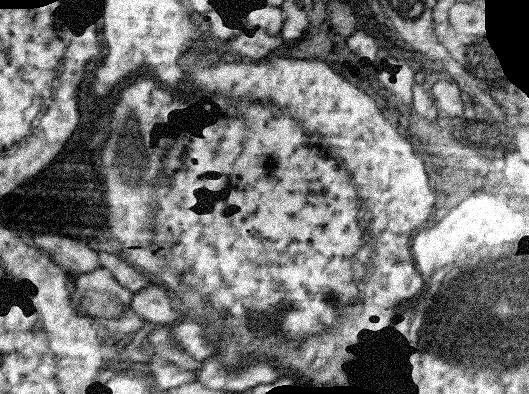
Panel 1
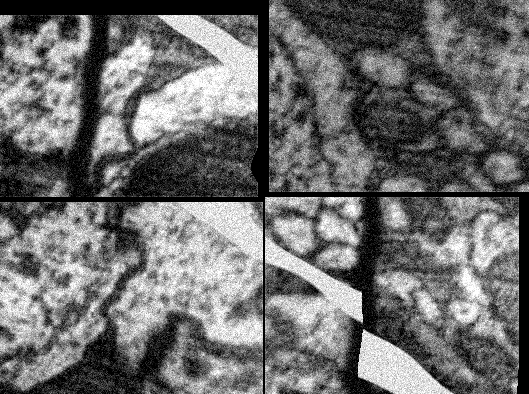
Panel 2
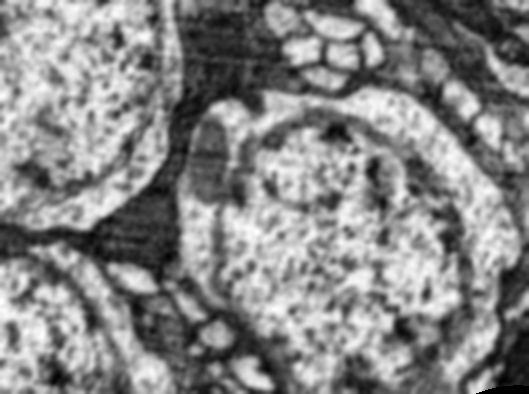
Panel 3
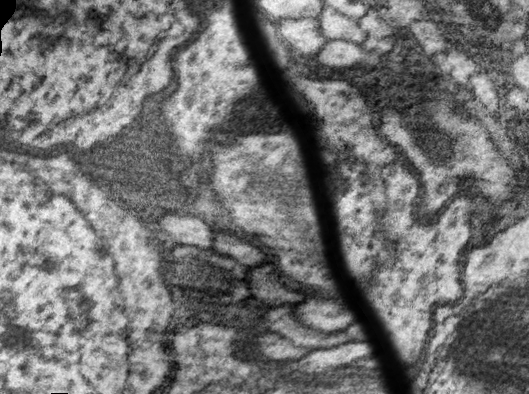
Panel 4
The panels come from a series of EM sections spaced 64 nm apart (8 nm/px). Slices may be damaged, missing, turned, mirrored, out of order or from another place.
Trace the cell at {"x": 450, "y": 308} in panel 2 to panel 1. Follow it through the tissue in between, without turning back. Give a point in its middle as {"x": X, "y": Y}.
{"x": 447, "y": 97}

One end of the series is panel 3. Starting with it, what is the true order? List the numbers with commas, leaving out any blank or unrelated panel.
3, 1, 2, 4

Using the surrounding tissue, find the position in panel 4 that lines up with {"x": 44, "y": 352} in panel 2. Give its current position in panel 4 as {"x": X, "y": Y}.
{"x": 105, "y": 112}

